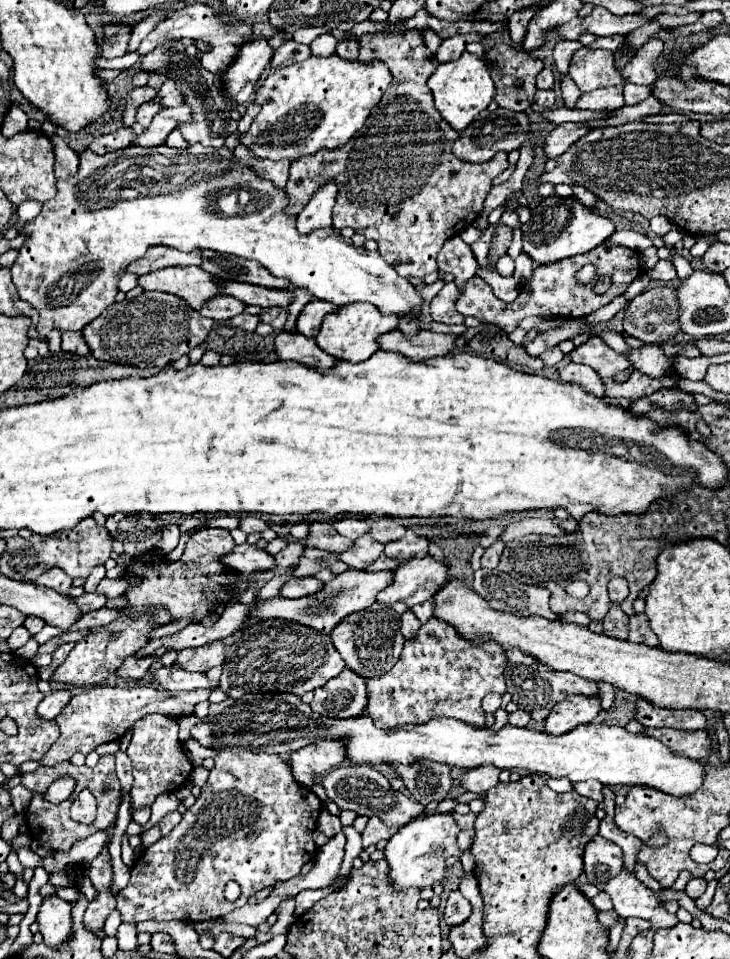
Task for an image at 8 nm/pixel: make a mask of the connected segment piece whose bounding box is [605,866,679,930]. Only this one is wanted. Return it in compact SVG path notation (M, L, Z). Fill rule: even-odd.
M623 866L621 872L605 884L605 892L613 900L613 910L623 918L645 918L655 930L671 928L679 922L677 916L669 914L655 898L655 892L637 880L635 870L627 870L627 866Z

